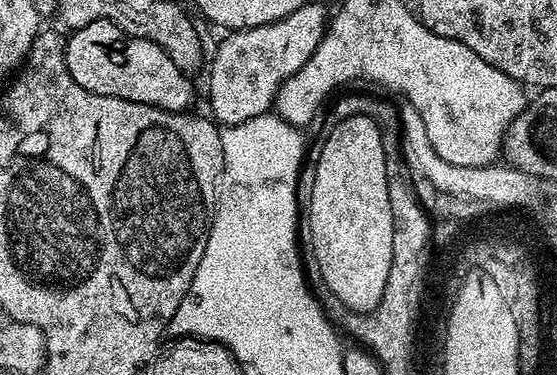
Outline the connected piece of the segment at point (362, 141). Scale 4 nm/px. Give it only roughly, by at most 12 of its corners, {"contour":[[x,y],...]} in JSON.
{"contour":[[348,116],[318,150],[310,246],[348,309],[392,268],[384,140]]}

